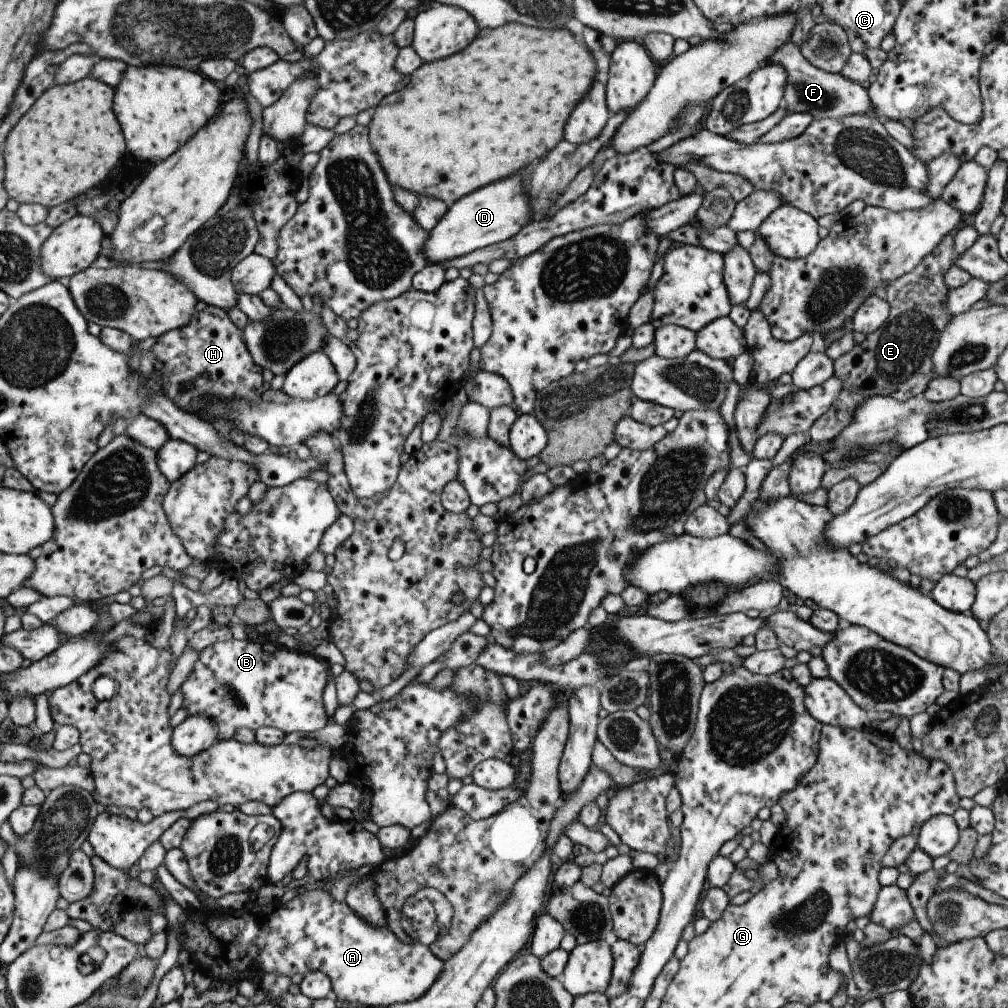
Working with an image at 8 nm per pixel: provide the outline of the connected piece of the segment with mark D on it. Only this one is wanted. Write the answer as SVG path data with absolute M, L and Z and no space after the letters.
M513 174L455 200L455 203L447 208L447 212L437 220L437 224L427 231L423 256L427 258L428 263L441 265L447 260L503 242L530 222L531 208L521 190L521 176Z

